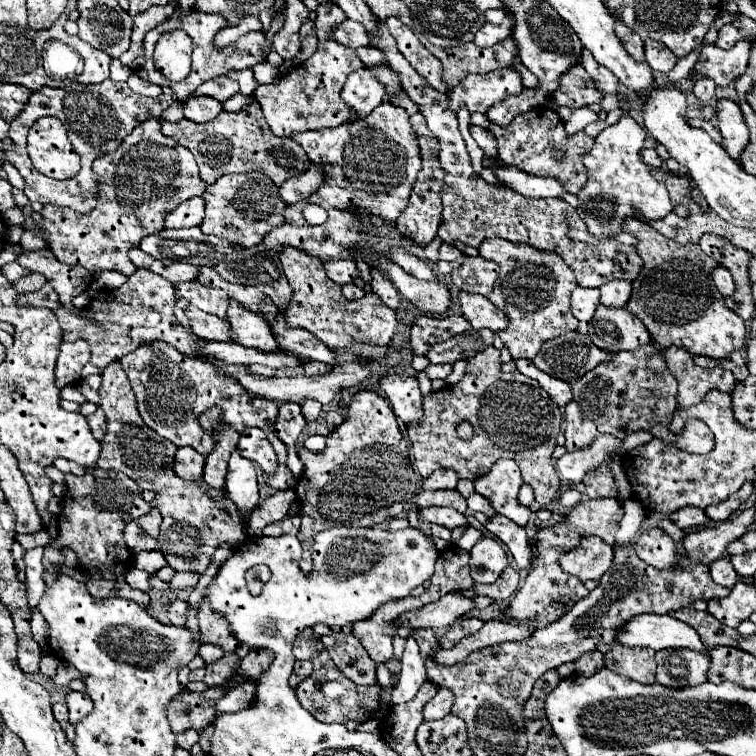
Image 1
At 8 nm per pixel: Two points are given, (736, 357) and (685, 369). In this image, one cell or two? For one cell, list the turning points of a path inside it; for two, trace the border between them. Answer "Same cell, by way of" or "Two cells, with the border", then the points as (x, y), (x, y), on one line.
Two cells, with the border (714, 367), (719, 367), (731, 371), (734, 374), (734, 377), (736, 378), (737, 382)

